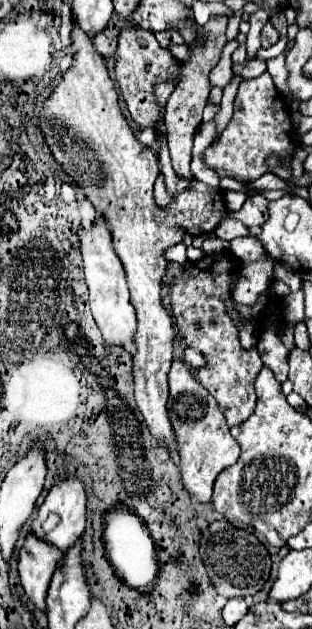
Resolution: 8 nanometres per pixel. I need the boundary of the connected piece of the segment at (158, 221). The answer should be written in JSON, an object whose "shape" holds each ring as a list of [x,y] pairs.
{"shape":[[[74,23],[72,45],[78,49],[72,67],[56,87],[54,95],[46,101],[40,127],[46,133],[46,143],[52,149],[56,161],[64,171],[80,185],[86,197],[92,201],[98,215],[106,219],[112,231],[114,249],[126,269],[130,301],[136,309],[136,353],[132,355],[134,375],[134,397],[138,409],[144,411],[150,433],[168,451],[176,449],[176,437],[172,423],[168,421],[168,371],[172,363],[172,343],[176,337],[174,319],[164,309],[160,287],[168,261],[164,259],[166,249],[182,243],[184,235],[206,235],[218,227],[226,217],[240,219],[244,225],[264,225],[268,219],[268,199],[262,195],[248,197],[238,213],[224,207],[224,193],[212,189],[200,181],[194,187],[176,195],[174,203],[166,209],[156,209],[152,187],[160,173],[158,158],[150,147],[142,145],[126,123],[126,117],[118,105],[118,93],[114,81],[108,75],[104,59],[94,49],[90,37]]]}

